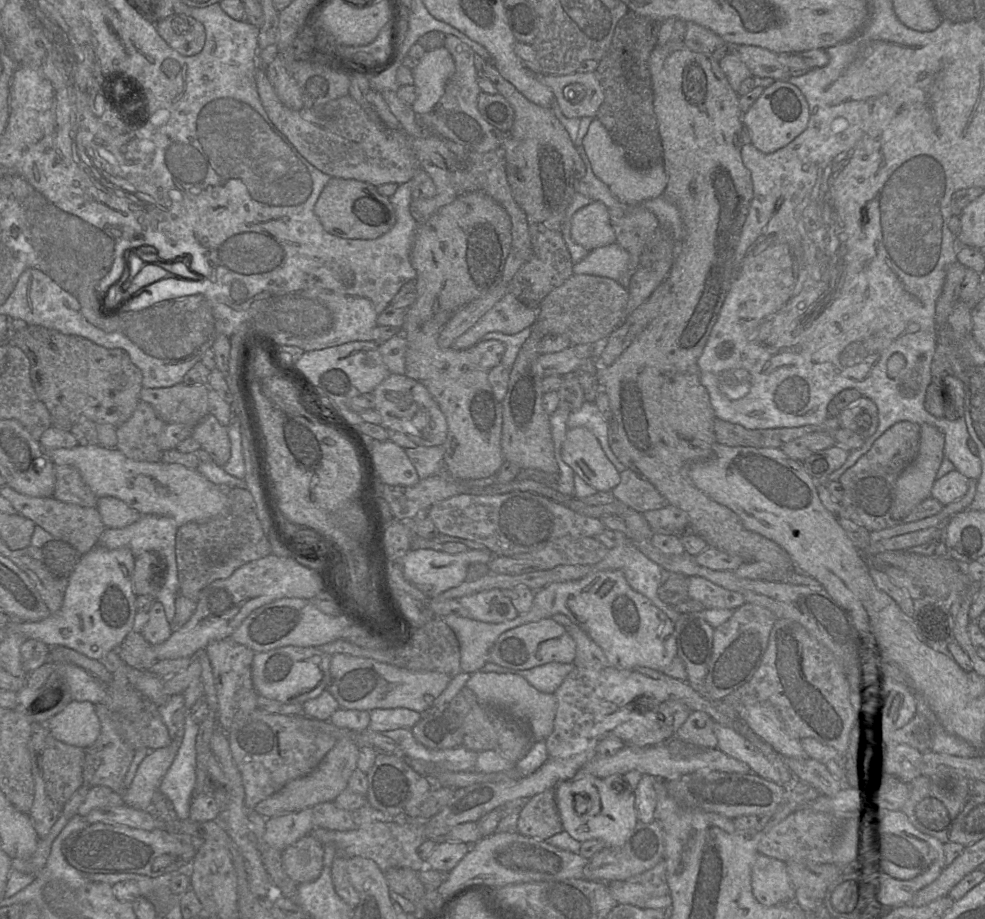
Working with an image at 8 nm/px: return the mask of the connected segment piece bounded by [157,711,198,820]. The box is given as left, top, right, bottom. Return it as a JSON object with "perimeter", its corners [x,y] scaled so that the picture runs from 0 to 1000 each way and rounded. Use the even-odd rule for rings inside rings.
{"perimeter":[[[193,776],[189,777],[189,794],[187,787],[182,792],[180,801],[185,803],[182,817],[168,840],[160,859],[175,873],[180,889],[183,892],[191,891],[193,877],[197,868],[197,857],[200,849],[200,817],[199,805],[201,790],[196,786]]]}

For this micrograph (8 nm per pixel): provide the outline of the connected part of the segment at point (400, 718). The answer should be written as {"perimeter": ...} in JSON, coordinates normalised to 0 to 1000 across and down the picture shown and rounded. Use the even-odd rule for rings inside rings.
{"perimeter":[[[380,771],[376,775],[374,793],[389,797],[407,792],[417,793],[427,781],[427,776],[413,771]]]}

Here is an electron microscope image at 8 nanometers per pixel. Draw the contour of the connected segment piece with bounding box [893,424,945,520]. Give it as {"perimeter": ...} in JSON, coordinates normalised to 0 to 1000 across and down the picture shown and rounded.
{"perimeter":[[[944,461],[935,462],[932,493],[910,523],[907,564],[918,565],[933,547],[946,540],[945,533],[958,498],[958,481],[958,472],[951,465]]]}

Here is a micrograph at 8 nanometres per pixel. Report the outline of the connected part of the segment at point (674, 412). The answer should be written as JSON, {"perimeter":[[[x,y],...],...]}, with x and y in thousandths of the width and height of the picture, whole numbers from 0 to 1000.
{"perimeter":[[[693,45],[667,48],[660,60],[659,73],[672,153],[672,177],[678,193],[672,213],[688,227],[694,258],[686,270],[676,303],[676,306],[680,304],[679,317],[673,324],[669,343],[623,395],[608,397],[607,415],[618,432],[620,444],[618,483],[632,506],[663,527],[680,550],[697,558],[699,578],[714,585],[719,594],[749,605],[755,612],[777,612],[788,621],[800,622],[806,620],[805,613],[790,592],[758,577],[746,557],[711,534],[698,516],[699,504],[720,498],[723,485],[728,481],[725,472],[727,450],[711,415],[709,391],[740,316],[747,269],[764,215],[762,188],[752,171],[754,122],[750,116],[750,103],[741,94],[730,67],[702,55]]]}

